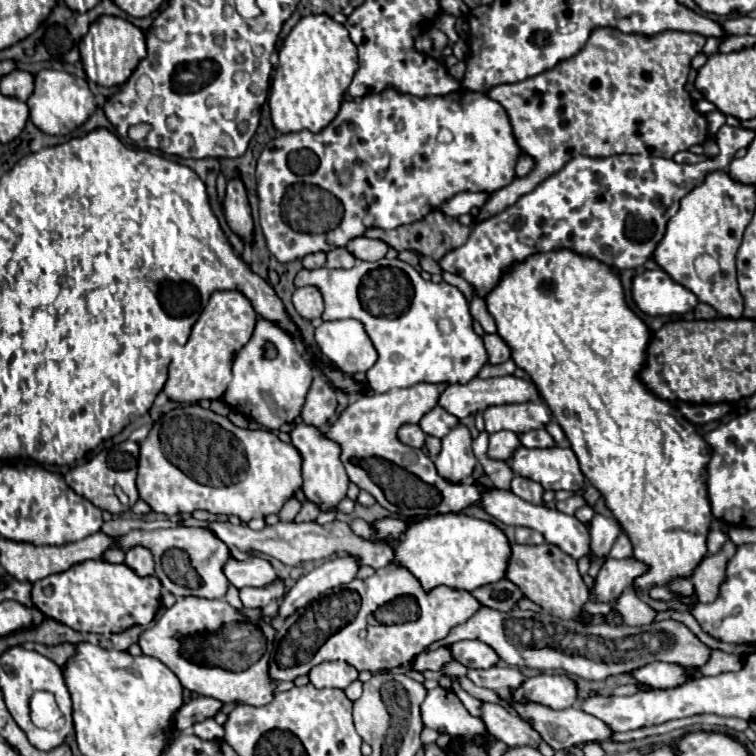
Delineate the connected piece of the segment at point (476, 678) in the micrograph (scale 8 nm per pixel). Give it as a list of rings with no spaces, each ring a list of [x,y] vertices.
[[[492,666],[488,670],[468,670],[468,678],[482,688],[490,688],[498,694],[504,694],[506,688],[518,688],[524,684],[526,676],[510,666]]]

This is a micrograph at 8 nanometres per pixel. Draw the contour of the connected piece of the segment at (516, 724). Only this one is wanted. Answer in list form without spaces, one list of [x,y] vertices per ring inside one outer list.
[[[482,702],[480,718],[486,724],[486,730],[496,738],[502,740],[508,746],[538,746],[540,736],[536,730],[532,730],[530,724],[520,720],[518,716],[510,714],[504,706]]]

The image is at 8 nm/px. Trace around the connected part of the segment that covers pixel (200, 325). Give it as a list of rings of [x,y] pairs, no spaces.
[[[238,290],[214,292],[208,306],[202,310],[192,334],[182,348],[182,356],[172,358],[164,392],[174,402],[198,402],[202,398],[218,400],[232,380],[232,360],[236,352],[250,340],[258,320],[250,300]]]

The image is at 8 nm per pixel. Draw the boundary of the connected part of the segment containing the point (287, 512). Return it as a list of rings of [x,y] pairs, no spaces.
[[[295,496],[290,498],[282,507],[281,511],[278,513],[280,521],[290,521],[295,518],[295,516],[300,511],[302,504],[297,500]]]

